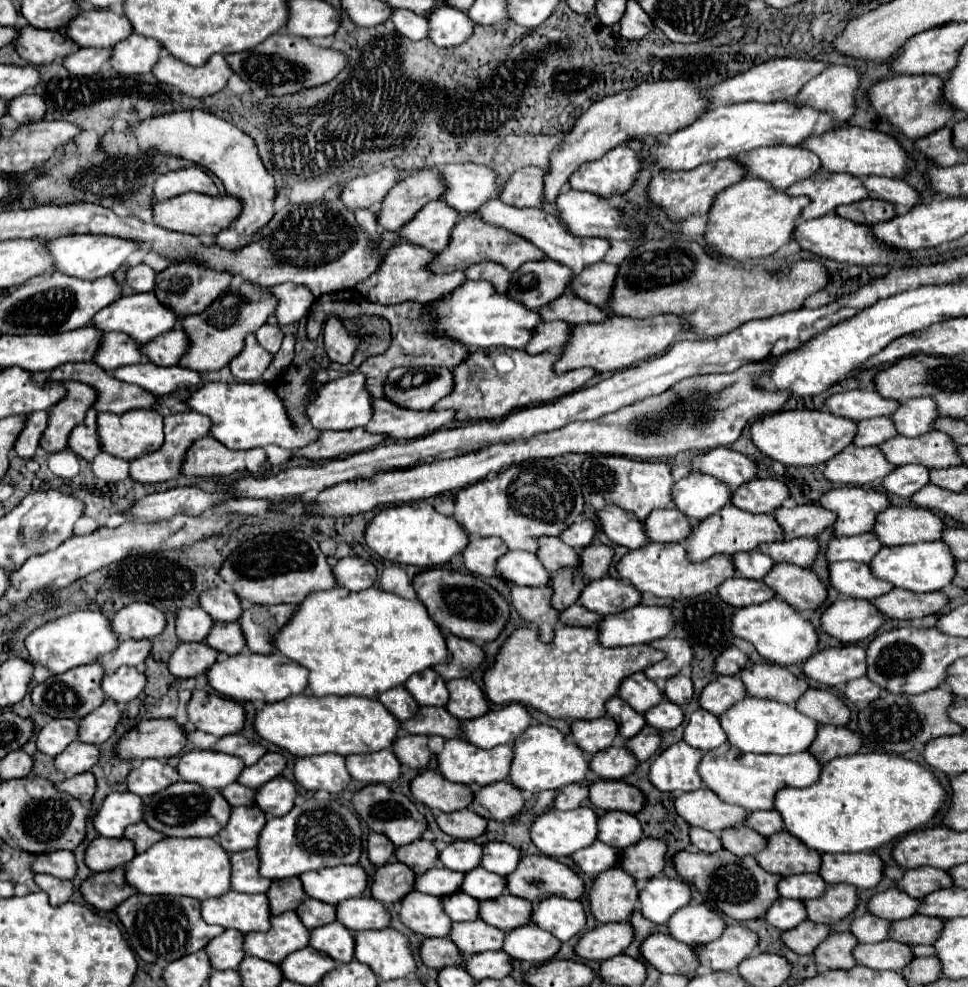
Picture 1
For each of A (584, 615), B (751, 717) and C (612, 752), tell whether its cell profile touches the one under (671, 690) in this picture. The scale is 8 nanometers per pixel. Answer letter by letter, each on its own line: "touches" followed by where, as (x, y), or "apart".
A: apart
B: apart
C: apart

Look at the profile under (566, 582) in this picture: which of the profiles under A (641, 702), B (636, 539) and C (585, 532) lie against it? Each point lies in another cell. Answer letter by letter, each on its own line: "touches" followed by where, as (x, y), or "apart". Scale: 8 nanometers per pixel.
A: apart
B: apart
C: apart

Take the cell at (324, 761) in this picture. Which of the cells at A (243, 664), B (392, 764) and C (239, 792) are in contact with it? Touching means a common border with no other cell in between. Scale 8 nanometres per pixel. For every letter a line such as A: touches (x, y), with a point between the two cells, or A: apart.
A: apart
B: touches (347, 768)
C: apart

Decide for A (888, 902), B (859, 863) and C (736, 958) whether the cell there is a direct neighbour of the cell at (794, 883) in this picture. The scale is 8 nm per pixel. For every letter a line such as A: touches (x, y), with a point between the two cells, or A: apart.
A: apart
B: touches (823, 878)
C: apart

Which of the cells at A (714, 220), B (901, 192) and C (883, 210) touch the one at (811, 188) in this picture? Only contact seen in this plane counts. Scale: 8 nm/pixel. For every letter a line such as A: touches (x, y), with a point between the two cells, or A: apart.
A: touches (799, 195)
B: touches (864, 187)
C: touches (850, 202)

